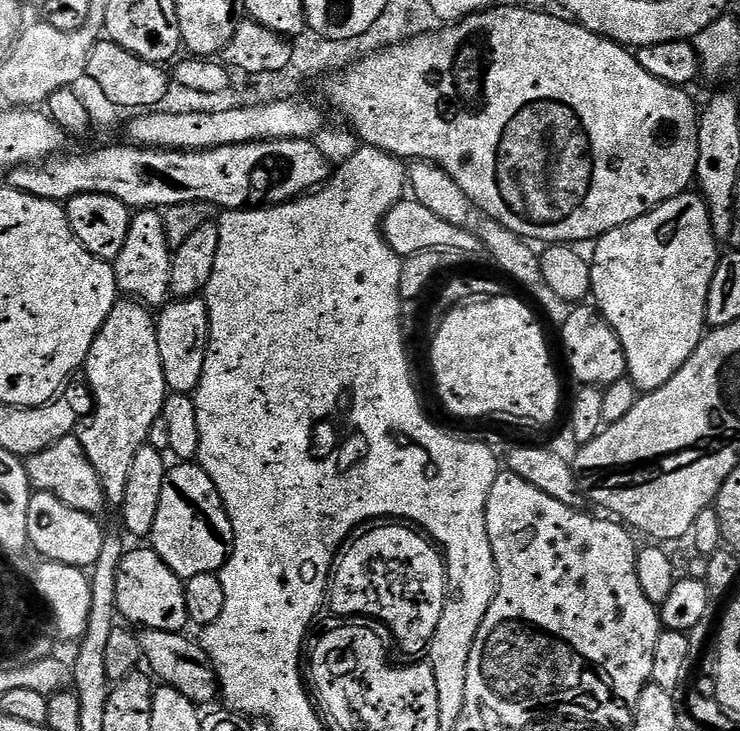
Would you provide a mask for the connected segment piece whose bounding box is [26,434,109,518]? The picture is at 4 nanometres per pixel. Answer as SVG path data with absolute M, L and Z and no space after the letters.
M73 434L54 442L54 446L46 446L38 454L27 457L28 480L37 492L54 494L66 506L74 506L74 510L82 510L82 514L103 517L104 508L109 507L106 494L102 490L102 482L98 478L98 470L86 458L86 450L82 446L79 435Z

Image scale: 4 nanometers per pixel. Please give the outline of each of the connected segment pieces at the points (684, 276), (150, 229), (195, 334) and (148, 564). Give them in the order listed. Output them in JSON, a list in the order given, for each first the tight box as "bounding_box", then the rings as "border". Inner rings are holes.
[{"bounding_box":[590,190,721,393],"border":[[[696,190],[679,192],[674,198],[662,202],[657,208],[647,212],[642,218],[634,218],[614,230],[610,230],[606,235],[599,237],[595,241],[594,247],[596,249],[593,250],[592,256],[590,252],[590,263],[592,266],[592,290],[590,296],[593,301],[596,299],[594,301],[595,307],[606,318],[609,326],[618,334],[618,338],[622,342],[622,350],[626,354],[626,366],[628,367],[626,376],[641,393],[653,392],[662,386],[666,386],[666,382],[676,380],[683,373],[684,363],[688,361],[690,354],[694,354],[694,350],[698,347],[700,341],[704,339],[706,335],[706,302],[710,294],[710,282],[714,278],[714,270],[721,257],[721,253],[719,251],[716,252],[716,244],[718,244],[718,237],[712,232],[708,207],[704,197]]]},{"bounding_box":[111,210,173,306],"border":[[[156,210],[137,211],[130,222],[130,231],[126,233],[126,246],[122,246],[122,254],[111,261],[117,289],[125,297],[138,300],[145,306],[163,305],[172,290],[173,251],[166,242],[163,215]]]},{"bounding_box":[155,295,210,393],"border":[[[199,295],[176,298],[165,303],[159,312],[155,317],[158,355],[162,357],[162,374],[168,391],[169,393],[195,393],[200,386],[202,370],[206,366],[206,354],[208,353],[208,331],[210,330],[208,301]]]},{"bounding_box":[116,546,190,632],"border":[[[151,546],[125,551],[121,565],[117,570],[117,600],[116,611],[121,617],[125,616],[132,624],[140,624],[141,629],[153,628],[172,632],[185,631],[190,621],[186,610],[186,594],[184,580]]]}]

